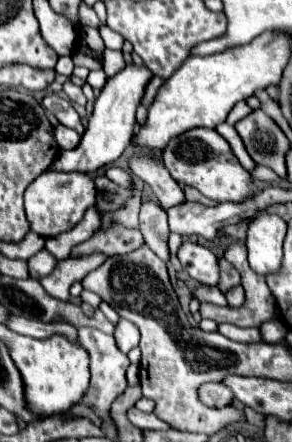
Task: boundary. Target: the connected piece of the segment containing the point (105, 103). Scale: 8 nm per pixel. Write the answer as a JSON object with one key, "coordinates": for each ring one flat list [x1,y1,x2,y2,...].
{"coordinates":[[128,63,120,73,110,77,108,83,102,87,100,97,96,99,94,113,90,117,90,123,82,135,78,149,60,151,60,157,54,159,54,165,50,169,92,173,104,165,114,163,122,155,122,151,130,145,130,141,134,137,136,109,142,101,144,89,146,89,150,79,152,79,152,71,148,71,146,65,134,65,134,63]]}

